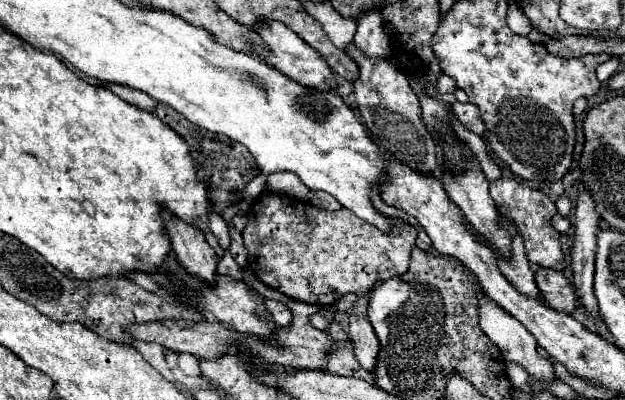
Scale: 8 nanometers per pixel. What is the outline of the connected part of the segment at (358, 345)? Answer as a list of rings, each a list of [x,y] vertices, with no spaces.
[[[358,313],[350,315],[350,339],[354,345],[354,355],[358,363],[372,373],[376,369],[376,355],[380,351],[380,343],[376,339],[376,333],[372,331],[372,325],[368,319],[360,317]]]

